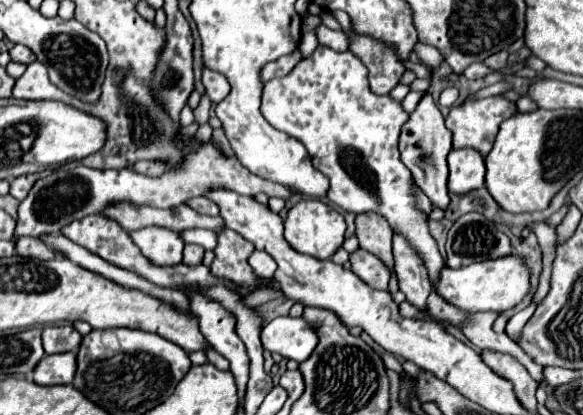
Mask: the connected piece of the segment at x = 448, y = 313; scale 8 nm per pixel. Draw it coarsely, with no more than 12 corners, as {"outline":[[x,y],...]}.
{"outline":[[430,292],[428,308],[436,322],[458,328],[480,350],[518,358],[536,380],[546,380],[506,334],[492,330],[498,312],[462,312]]}

